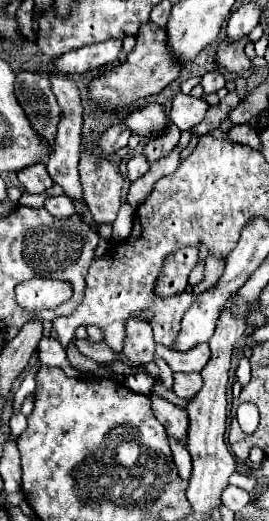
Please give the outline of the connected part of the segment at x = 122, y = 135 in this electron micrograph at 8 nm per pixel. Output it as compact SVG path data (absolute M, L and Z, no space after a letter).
M119 124L117 126L111 126L111 128L107 128L101 134L101 138L97 142L97 150L101 150L105 156L111 156L117 150L121 150L121 148L127 146L129 134L131 134L131 130L127 126L119 126Z

